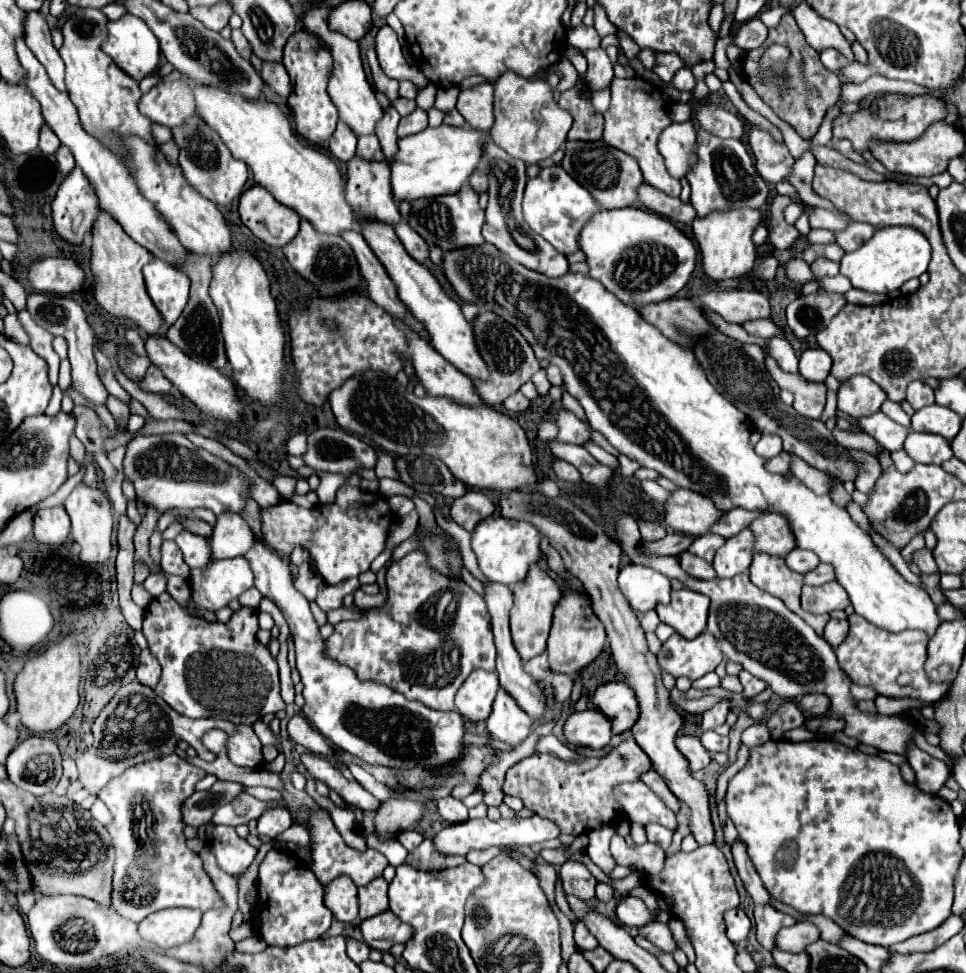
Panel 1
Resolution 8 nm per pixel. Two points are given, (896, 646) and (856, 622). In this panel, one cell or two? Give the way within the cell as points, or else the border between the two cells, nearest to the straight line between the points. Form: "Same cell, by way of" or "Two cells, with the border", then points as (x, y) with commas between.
Same cell, by way of (869, 644)

